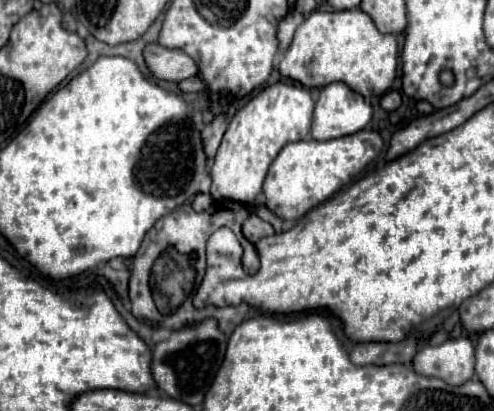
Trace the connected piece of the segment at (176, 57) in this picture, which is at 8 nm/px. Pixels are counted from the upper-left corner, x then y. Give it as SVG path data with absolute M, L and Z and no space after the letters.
M149 43L143 49L143 57L155 79L179 83L197 75L195 61L179 49L167 49L159 43Z

